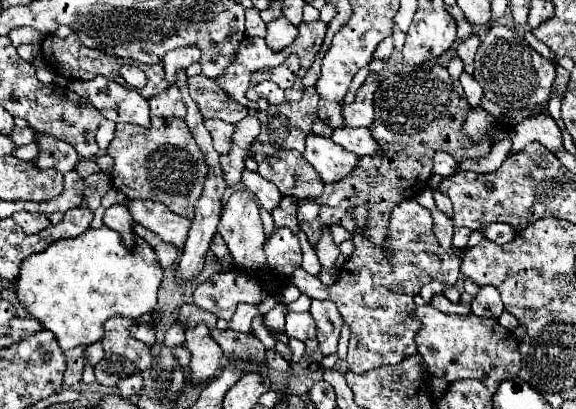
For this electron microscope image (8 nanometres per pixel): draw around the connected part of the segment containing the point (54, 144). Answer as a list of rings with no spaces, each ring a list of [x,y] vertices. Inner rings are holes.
[[[38,133],[38,143],[40,143],[40,153],[34,161],[42,169],[54,167],[62,173],[68,173],[68,171],[74,171],[76,163],[80,161],[80,155],[76,153],[76,149],[70,143],[64,143],[52,135]]]

